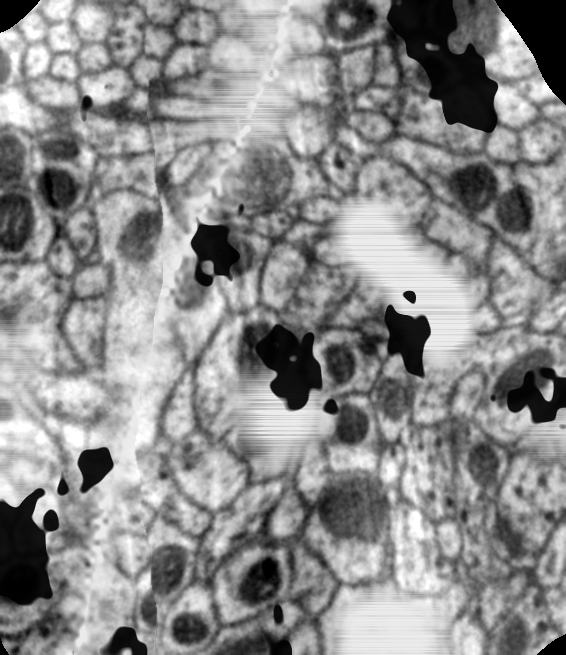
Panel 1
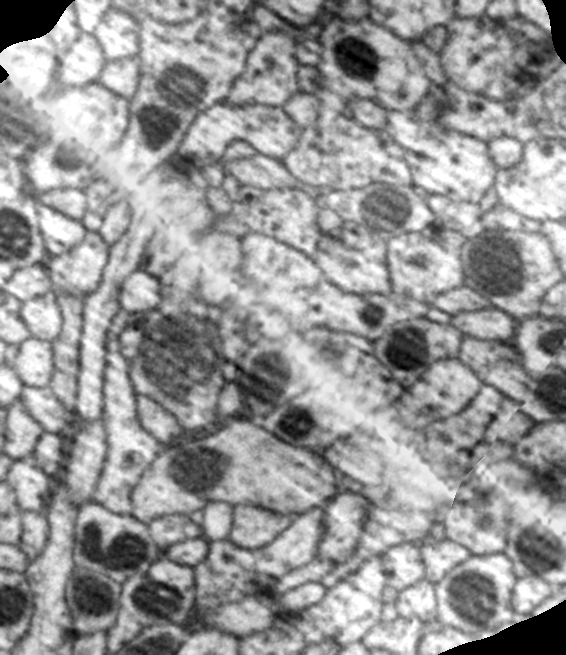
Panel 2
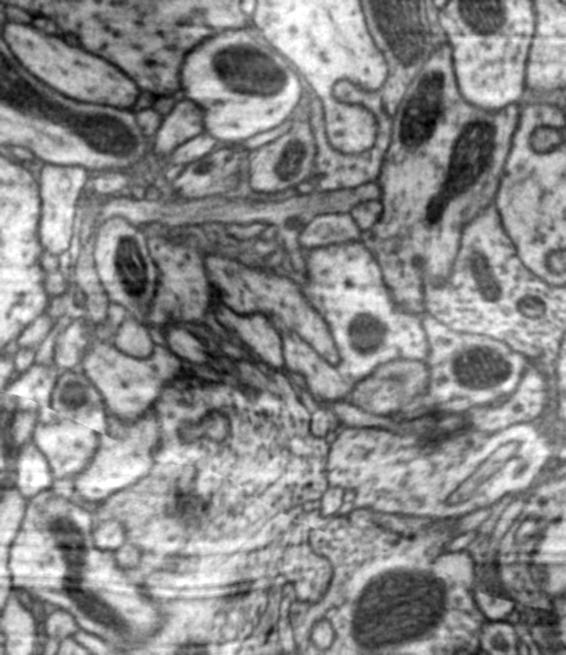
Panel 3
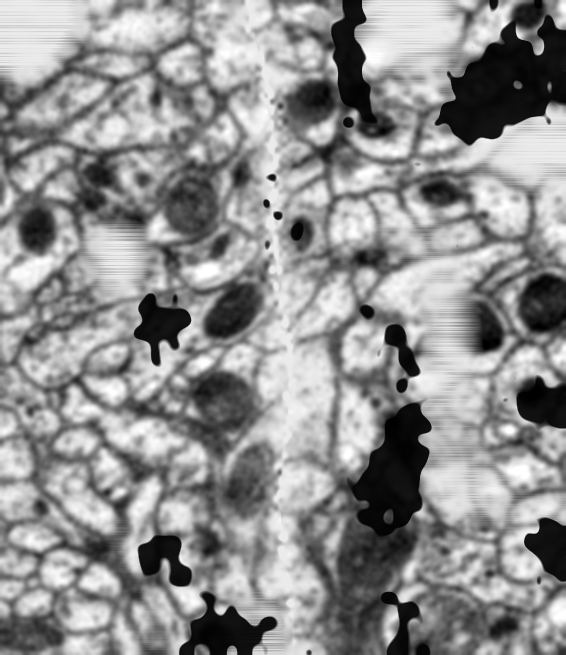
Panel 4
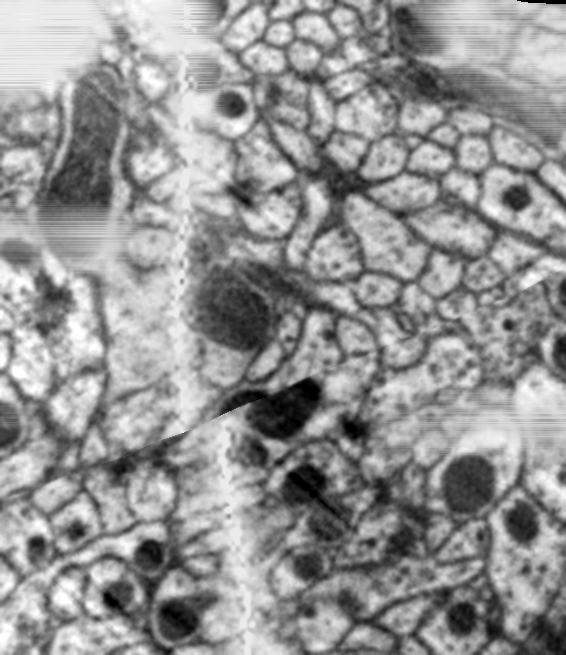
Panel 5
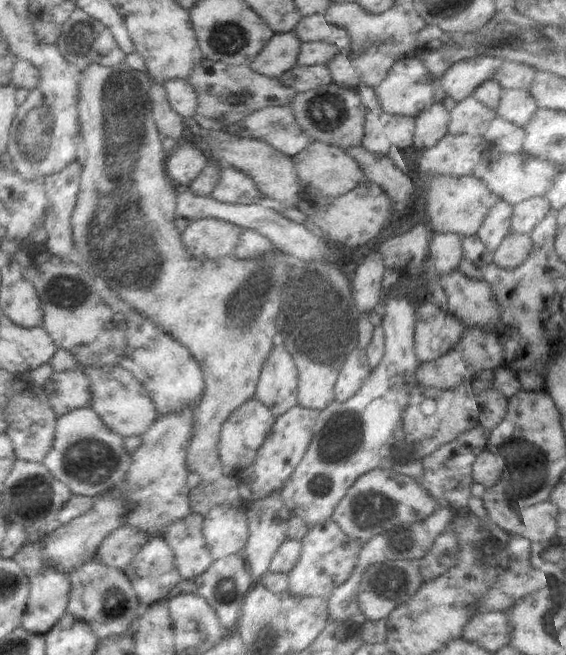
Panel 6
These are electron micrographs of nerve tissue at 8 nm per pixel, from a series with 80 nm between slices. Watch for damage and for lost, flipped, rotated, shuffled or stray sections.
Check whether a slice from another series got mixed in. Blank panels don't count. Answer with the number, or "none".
3

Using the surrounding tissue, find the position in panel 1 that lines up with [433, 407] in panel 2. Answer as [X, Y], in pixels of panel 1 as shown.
[193, 472]

